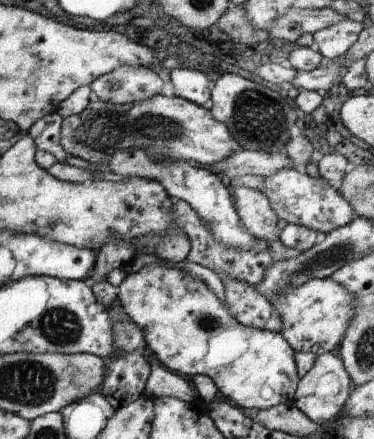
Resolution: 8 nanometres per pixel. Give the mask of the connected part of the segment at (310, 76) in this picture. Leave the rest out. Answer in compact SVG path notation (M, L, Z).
M341 55L333 60L324 60L318 68L312 71L300 70L290 83L298 91L304 89L325 93L332 85L340 82L343 73L345 73L345 67L342 65Z

